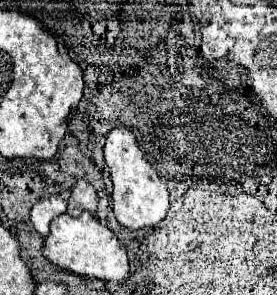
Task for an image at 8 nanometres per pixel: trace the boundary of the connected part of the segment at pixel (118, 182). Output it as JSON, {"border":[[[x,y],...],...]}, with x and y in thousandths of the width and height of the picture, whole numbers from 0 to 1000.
{"border":[[[451,431],[401,437],[372,519],[408,614],[401,668],[408,668],[408,722],[422,749],[458,776],[552,769],[574,749],[588,749],[610,715],[610,647],[596,620],[574,607],[552,559],[516,532],[480,451]]]}

